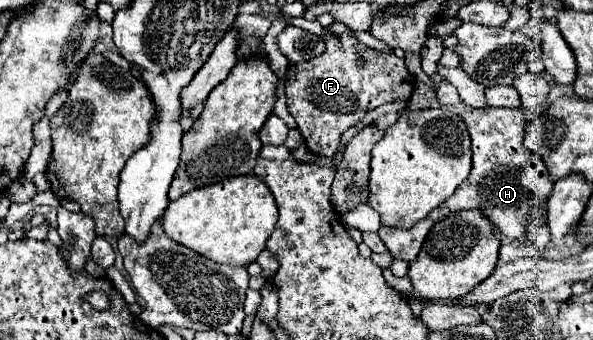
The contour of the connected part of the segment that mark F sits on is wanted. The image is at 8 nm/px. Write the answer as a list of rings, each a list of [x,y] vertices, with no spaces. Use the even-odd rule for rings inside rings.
[[[352,35],[328,37],[328,51],[324,55],[314,57],[304,63],[290,63],[290,67],[286,71],[288,113],[298,123],[298,129],[304,135],[308,149],[320,157],[334,157],[340,135],[348,127],[354,127],[368,111],[372,111],[388,101],[408,99],[412,91],[414,91],[412,75],[408,73],[404,59],[398,59],[394,53],[376,53],[362,43],[356,43],[356,39]]]

